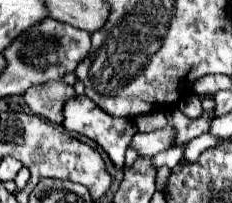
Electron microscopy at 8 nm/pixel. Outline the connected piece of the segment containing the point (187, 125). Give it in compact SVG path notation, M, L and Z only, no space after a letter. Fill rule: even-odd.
M203 99L203 111L205 115L201 119L187 119L179 109L171 109L167 111L167 119L169 119L169 125L173 125L175 129L175 141L173 141L173 147L181 147L185 143L189 143L191 139L203 135L209 131L209 123L213 119L213 107L215 107L215 101L213 99Z

